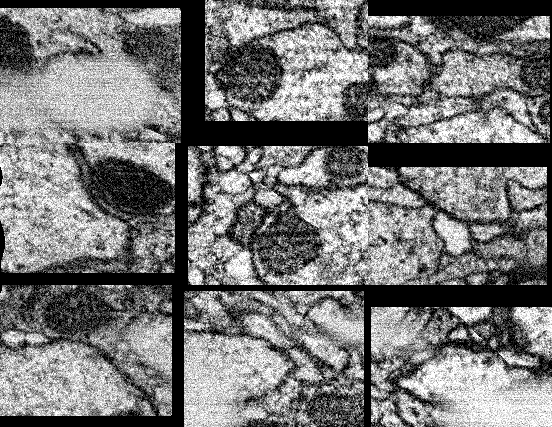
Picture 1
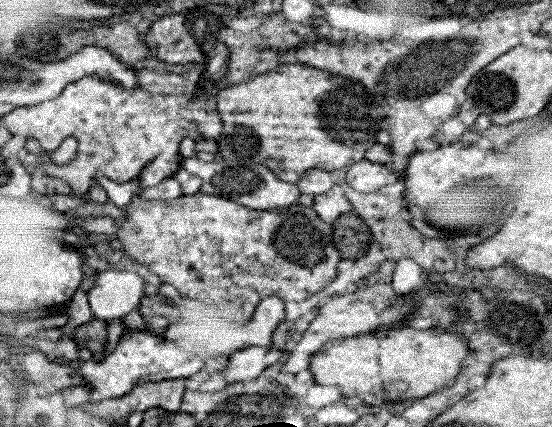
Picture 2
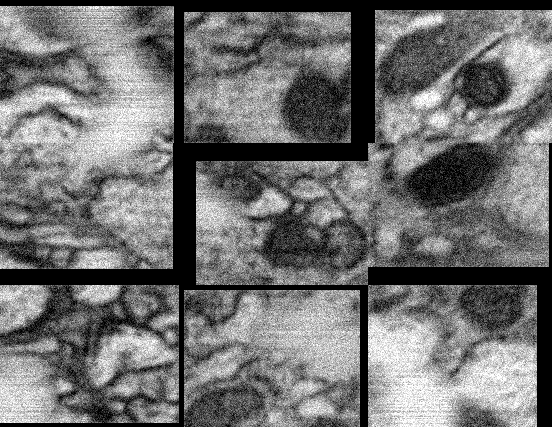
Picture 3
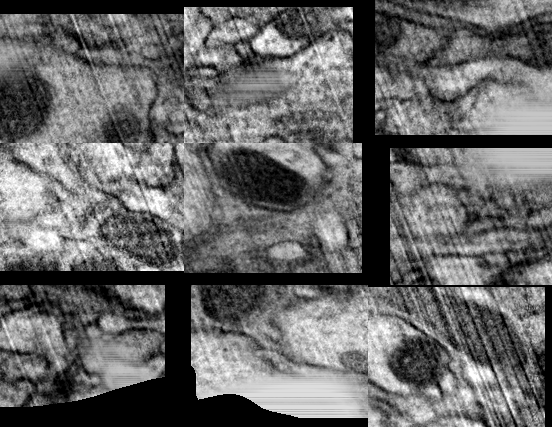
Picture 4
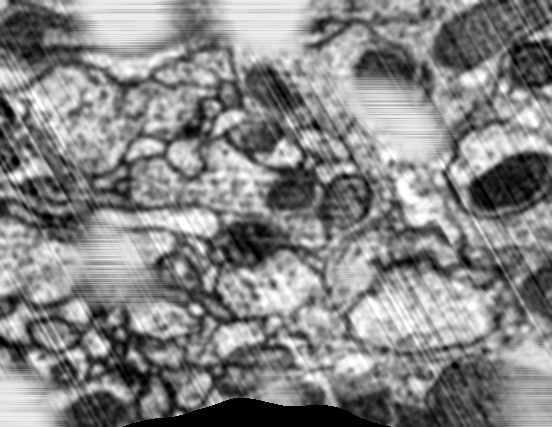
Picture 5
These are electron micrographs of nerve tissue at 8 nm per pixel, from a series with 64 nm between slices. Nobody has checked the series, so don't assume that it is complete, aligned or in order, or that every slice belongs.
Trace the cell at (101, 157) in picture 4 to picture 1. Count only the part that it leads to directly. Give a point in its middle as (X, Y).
(330, 316)

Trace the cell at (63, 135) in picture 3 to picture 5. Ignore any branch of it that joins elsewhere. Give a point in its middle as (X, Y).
(86, 120)

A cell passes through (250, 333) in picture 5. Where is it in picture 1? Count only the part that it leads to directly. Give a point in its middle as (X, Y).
(322, 347)

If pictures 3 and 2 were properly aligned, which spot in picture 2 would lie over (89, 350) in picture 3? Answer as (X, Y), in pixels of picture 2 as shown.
(106, 359)

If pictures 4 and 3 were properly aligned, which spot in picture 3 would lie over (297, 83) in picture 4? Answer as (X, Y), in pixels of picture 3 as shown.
(245, 245)

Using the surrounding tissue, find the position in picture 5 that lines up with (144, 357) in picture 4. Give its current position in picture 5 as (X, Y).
(46, 349)

